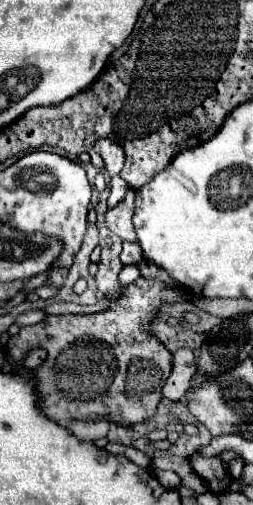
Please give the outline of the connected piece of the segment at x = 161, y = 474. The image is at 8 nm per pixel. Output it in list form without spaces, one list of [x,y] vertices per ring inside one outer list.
[[[156,471],[156,477],[162,485],[166,485],[166,489],[178,489],[182,483],[180,475],[176,475],[174,471]]]

